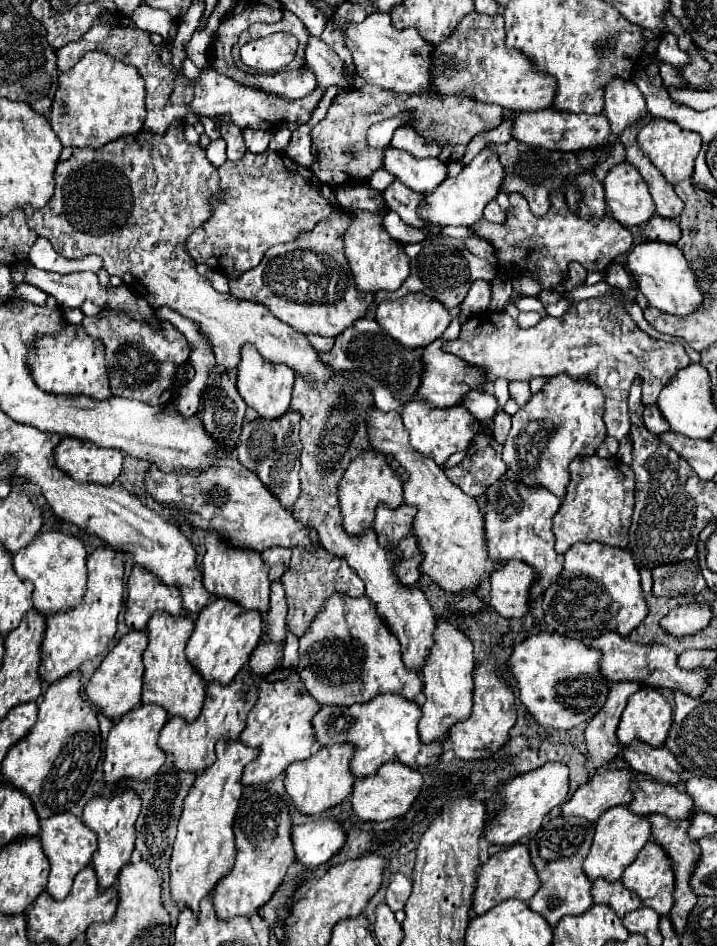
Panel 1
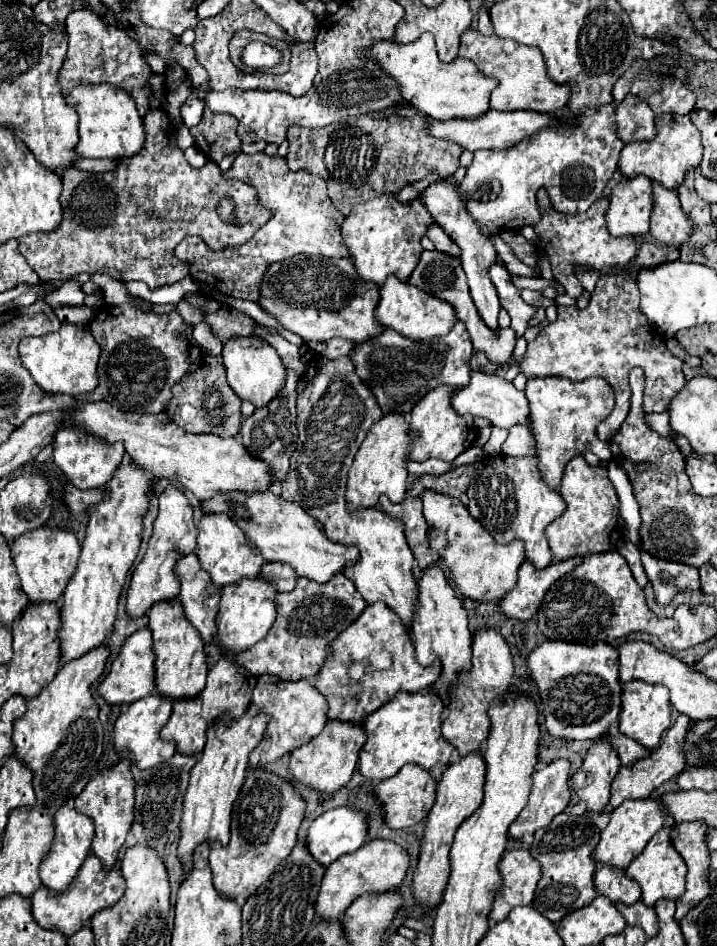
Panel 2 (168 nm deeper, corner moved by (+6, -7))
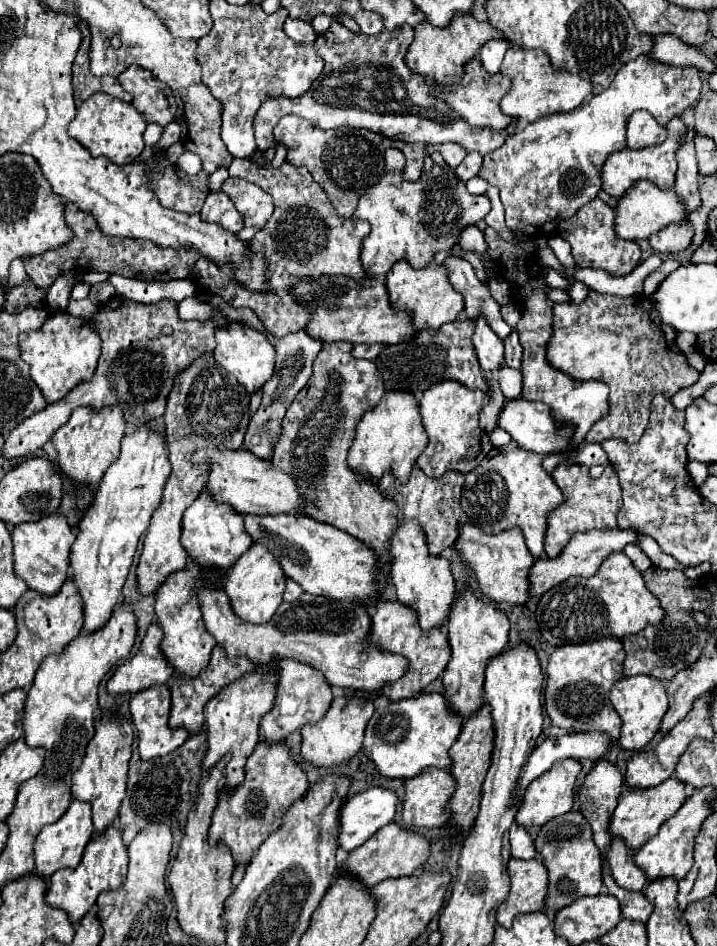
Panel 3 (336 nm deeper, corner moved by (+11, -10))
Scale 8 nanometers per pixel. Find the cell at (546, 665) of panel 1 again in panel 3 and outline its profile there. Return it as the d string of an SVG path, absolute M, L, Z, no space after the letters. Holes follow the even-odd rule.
M596 640L590 644L568 644L556 648L548 662L546 710L550 720L568 732L606 732L612 740L620 736L620 716L610 704L610 688L622 678L622 640Z

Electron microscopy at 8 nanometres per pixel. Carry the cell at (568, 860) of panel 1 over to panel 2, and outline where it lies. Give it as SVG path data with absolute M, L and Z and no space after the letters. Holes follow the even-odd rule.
M559 813L547 827L535 831L529 853L541 863L541 873L543 873L541 881L537 883L535 899L531 903L535 911L539 911L549 921L557 923L565 915L589 905L597 897L593 885L595 863L591 861L591 851L595 849L597 843L599 843L599 827L591 821L589 815Z

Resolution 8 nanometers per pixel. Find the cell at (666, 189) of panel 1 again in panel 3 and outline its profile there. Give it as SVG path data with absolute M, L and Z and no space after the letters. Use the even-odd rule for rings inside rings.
M670 224L670 228L664 228L656 234L652 234L648 238L650 246L664 254L664 256L672 256L672 254L678 254L678 252L684 252L690 248L690 242L692 242L692 236L694 236L694 226L692 224Z

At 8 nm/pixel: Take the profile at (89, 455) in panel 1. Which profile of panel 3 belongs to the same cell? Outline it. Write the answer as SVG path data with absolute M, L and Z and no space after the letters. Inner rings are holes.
M76 408L70 420L52 436L58 450L58 464L62 472L82 484L98 484L106 468L118 458L122 436L126 434L126 420L118 408Z

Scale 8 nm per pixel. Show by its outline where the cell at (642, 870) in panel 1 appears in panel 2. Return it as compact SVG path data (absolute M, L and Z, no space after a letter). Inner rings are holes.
M665 825L663 829L659 829L653 839L647 843L647 847L643 849L643 853L639 857L635 857L631 861L631 865L627 867L625 875L633 881L639 883L641 887L641 901L647 905L647 907L653 907L659 899L673 899L677 901L683 891L685 891L685 873L687 873L687 867L685 867L685 861L681 859L681 855L675 851L675 847L671 845L671 839L669 839L669 831L667 831L669 825Z

